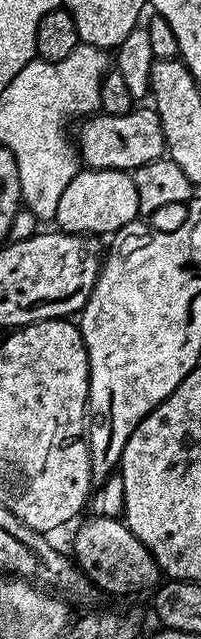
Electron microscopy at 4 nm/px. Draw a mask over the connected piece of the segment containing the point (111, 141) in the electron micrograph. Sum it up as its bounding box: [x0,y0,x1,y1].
[80,106,167,170]

